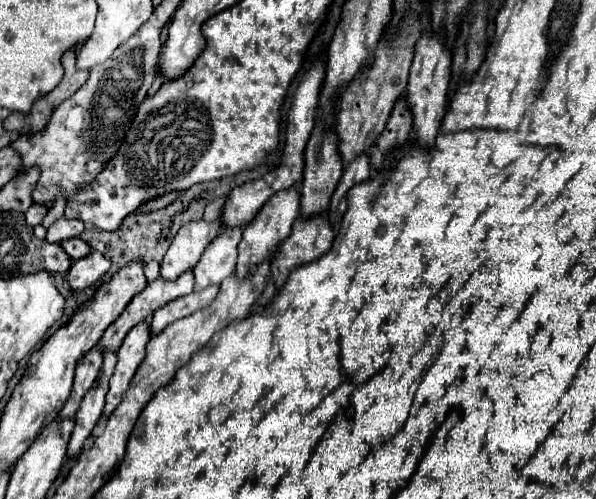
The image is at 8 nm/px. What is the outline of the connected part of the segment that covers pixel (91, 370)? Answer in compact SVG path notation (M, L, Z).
M94 347L92 351L88 351L82 361L76 365L76 375L74 375L74 387L72 387L72 395L68 397L64 409L60 411L60 417L74 417L82 397L86 395L86 391L94 385L94 381L98 379L102 369L102 351L98 351L98 347Z

